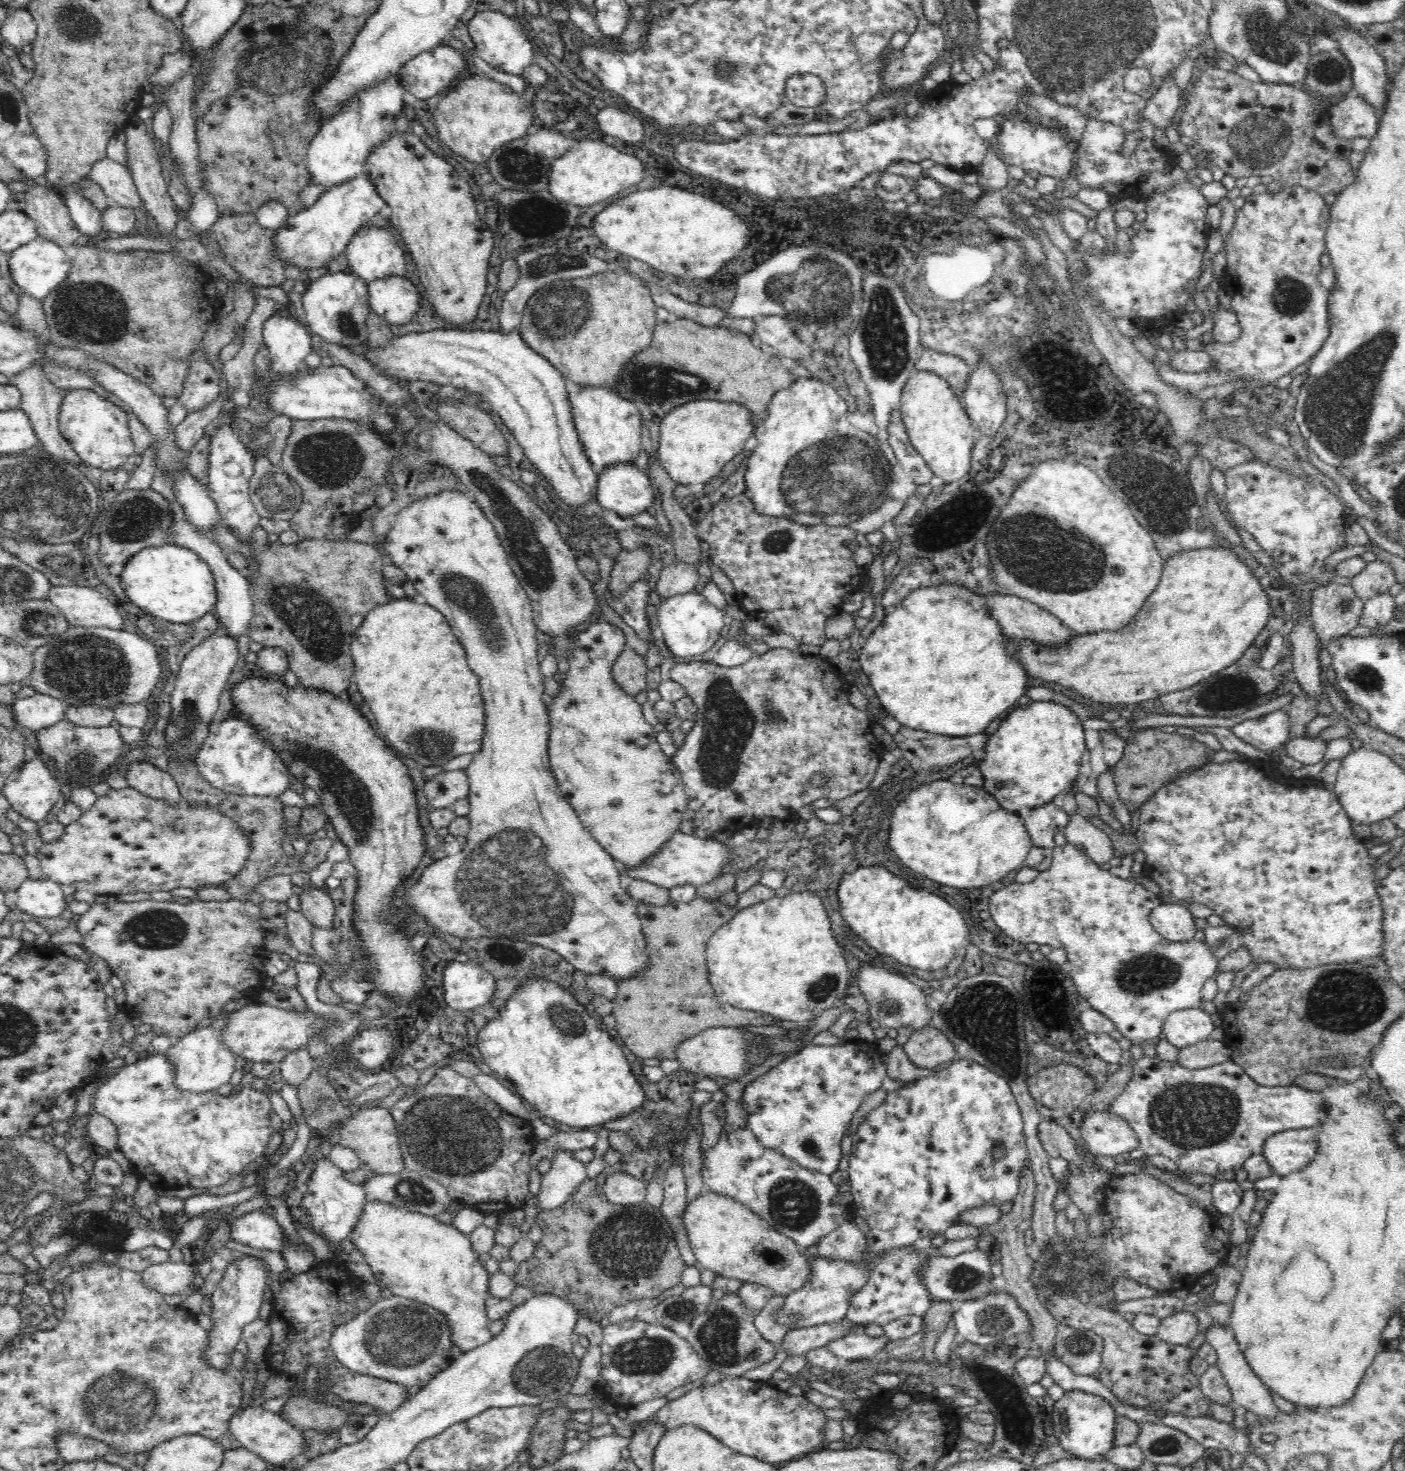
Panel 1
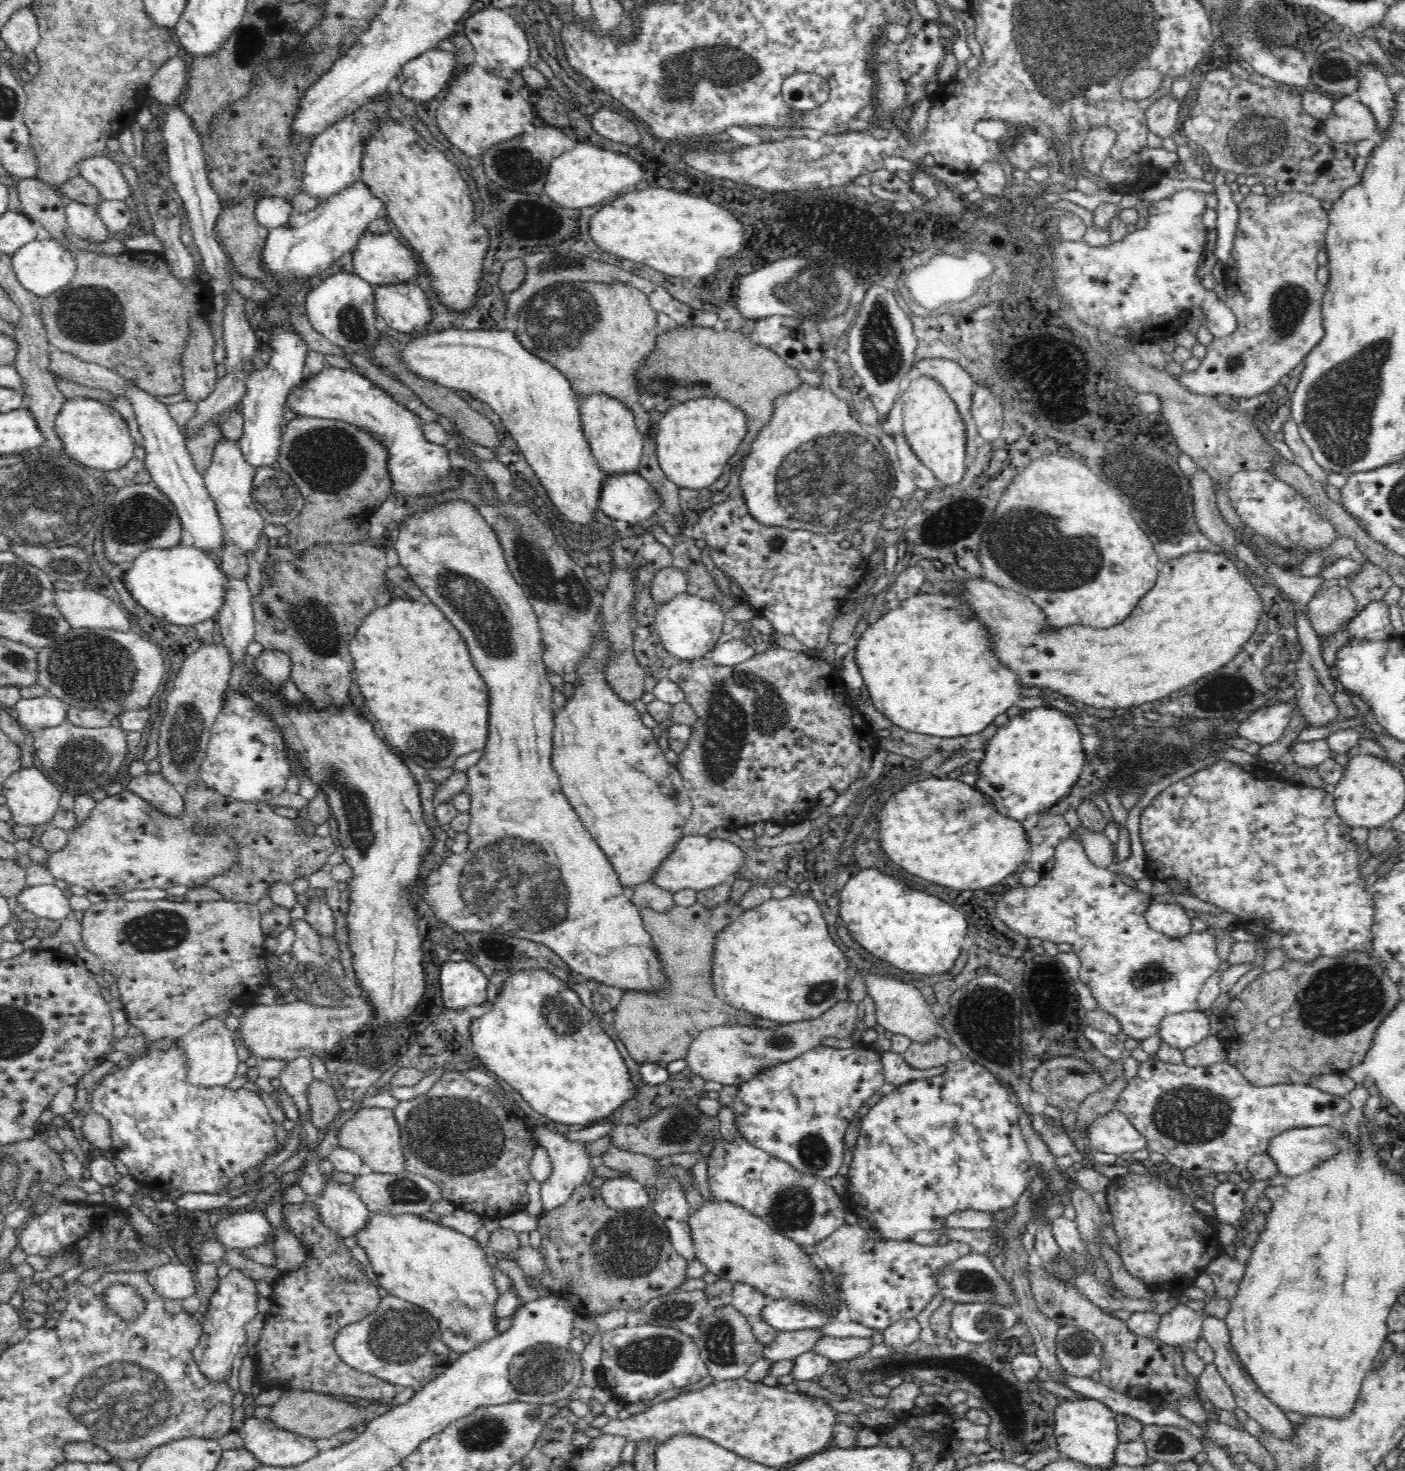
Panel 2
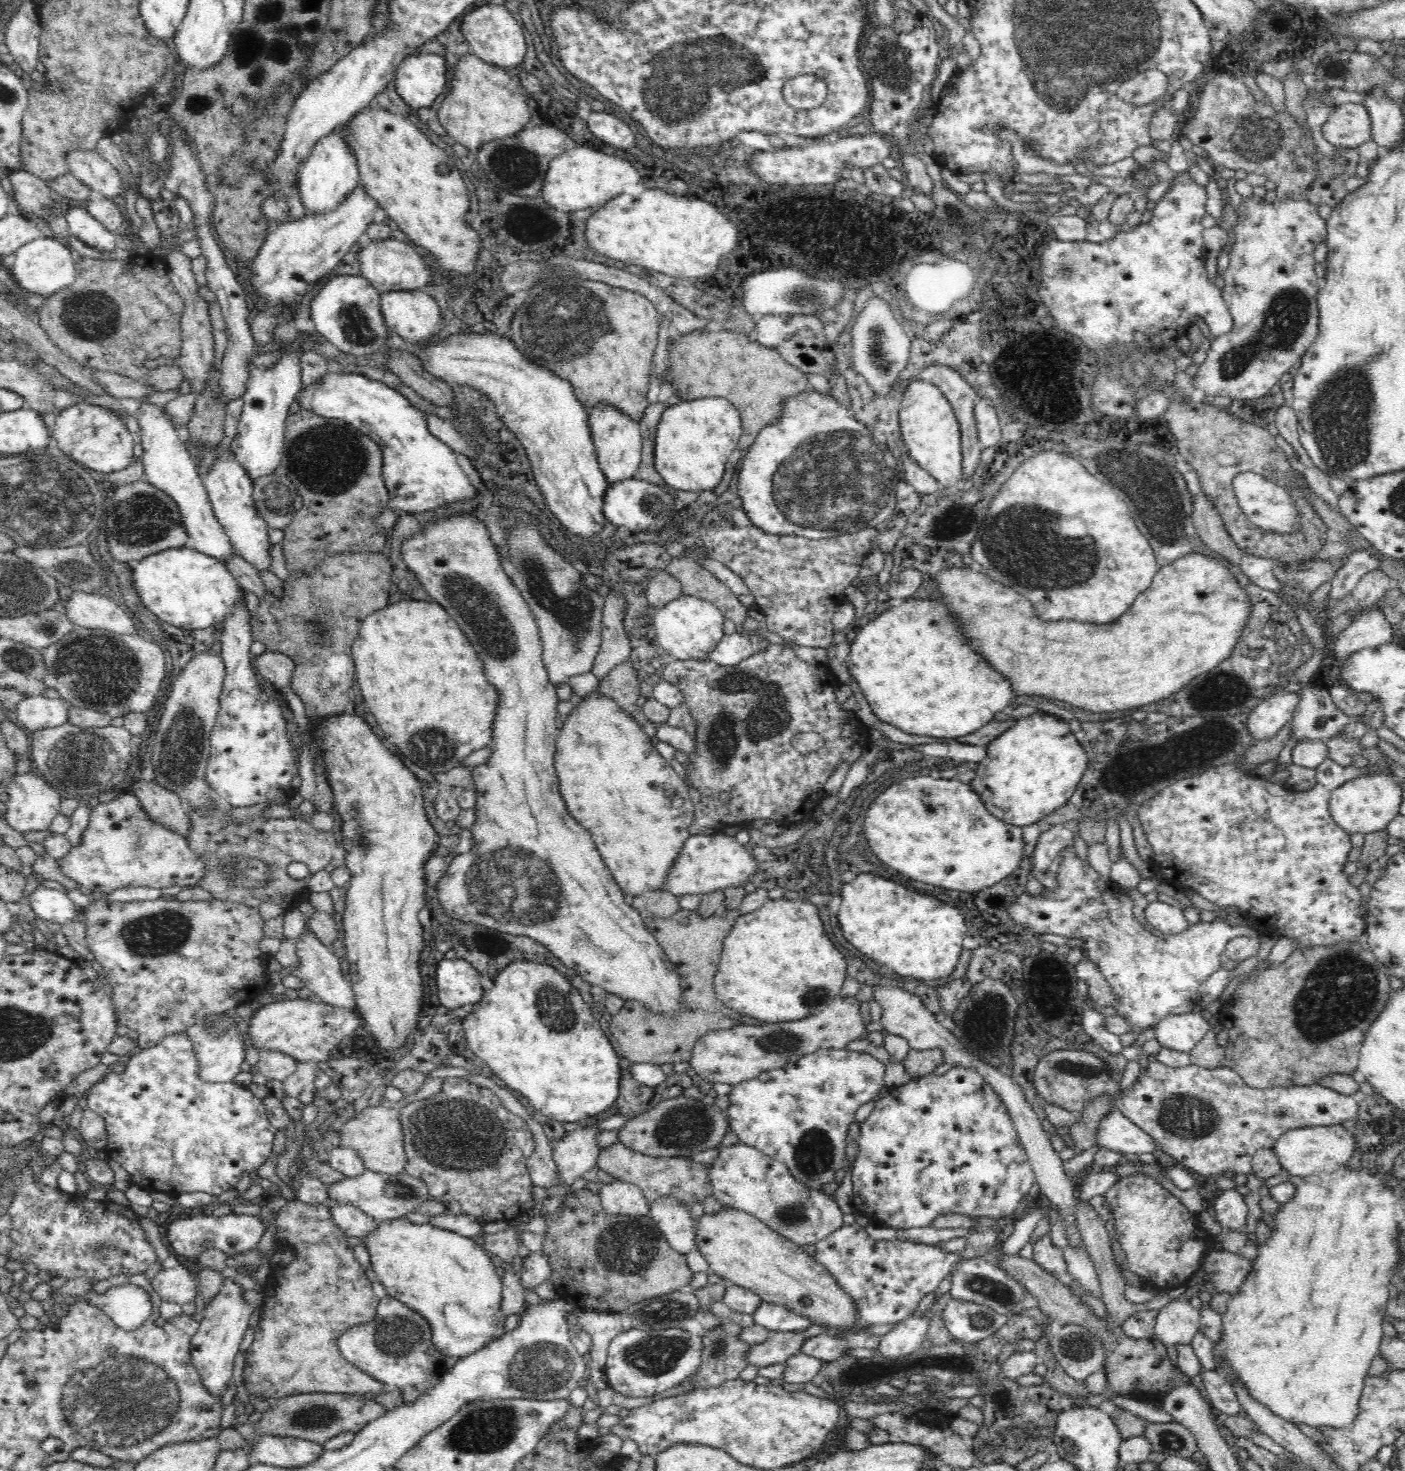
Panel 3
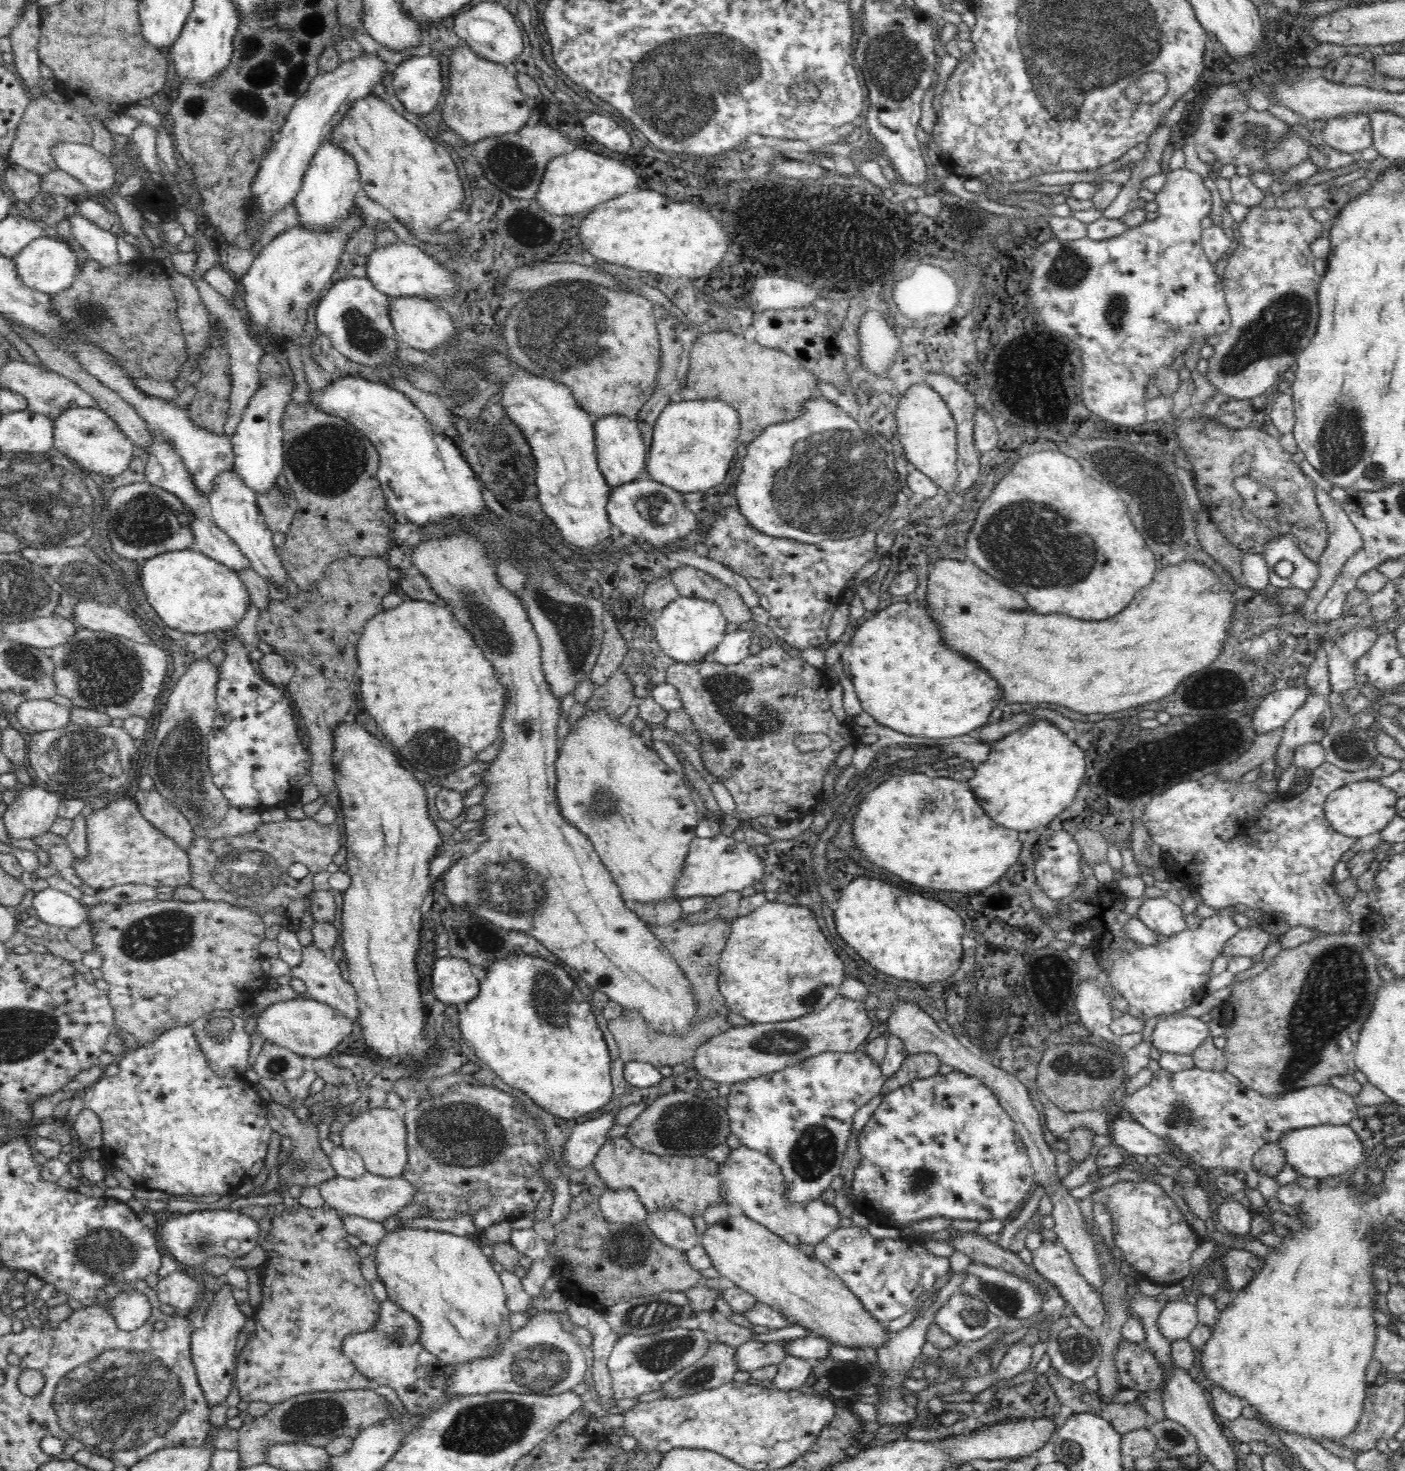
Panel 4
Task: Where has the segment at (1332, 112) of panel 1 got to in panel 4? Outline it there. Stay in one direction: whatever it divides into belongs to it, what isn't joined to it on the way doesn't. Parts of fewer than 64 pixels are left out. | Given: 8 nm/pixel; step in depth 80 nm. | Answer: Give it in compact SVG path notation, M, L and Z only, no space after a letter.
M1350 114L1332 118L1323 128L1324 141L1329 147L1357 156L1372 146L1373 131L1368 114Z

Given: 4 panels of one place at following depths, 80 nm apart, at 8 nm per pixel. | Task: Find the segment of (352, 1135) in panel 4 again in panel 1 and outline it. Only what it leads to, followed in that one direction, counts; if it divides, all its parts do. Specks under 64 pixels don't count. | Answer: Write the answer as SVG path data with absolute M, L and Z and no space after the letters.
M386 1108L360 1109L343 1122L338 1144L352 1149L361 1162L368 1164L376 1174L400 1174L405 1169L396 1123L390 1110Z

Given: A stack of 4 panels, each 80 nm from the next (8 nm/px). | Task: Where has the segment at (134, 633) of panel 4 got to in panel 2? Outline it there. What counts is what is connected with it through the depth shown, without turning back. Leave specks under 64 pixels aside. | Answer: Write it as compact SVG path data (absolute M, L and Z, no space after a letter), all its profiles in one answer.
M80 588L70 591L54 590L54 604L71 625L71 629L106 628L129 632L130 620L126 612L112 599L92 590Z

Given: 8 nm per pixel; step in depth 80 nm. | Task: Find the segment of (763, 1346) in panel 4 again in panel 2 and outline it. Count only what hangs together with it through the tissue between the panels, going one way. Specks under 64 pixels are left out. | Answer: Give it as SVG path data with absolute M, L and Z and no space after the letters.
M818 1328L812 1330L779 1331L770 1344L765 1344L762 1358L770 1362L779 1360L794 1360L803 1352L811 1348L822 1339L824 1335Z

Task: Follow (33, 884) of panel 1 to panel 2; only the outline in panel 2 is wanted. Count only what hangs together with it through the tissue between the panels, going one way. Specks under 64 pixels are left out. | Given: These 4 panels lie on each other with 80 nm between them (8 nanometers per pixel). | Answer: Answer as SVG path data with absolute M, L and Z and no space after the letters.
M54 883L27 886L20 892L17 900L26 910L30 910L40 918L61 922L73 914L72 900L68 899L64 890Z

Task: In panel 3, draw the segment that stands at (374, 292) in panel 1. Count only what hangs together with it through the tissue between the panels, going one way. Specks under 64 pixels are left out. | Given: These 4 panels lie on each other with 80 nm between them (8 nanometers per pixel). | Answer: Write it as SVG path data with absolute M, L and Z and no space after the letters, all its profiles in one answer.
M396 290L380 294L380 309L384 315L384 324L389 331L401 336L408 344L428 344L432 336L444 329L444 318L440 307L432 296L420 290Z

